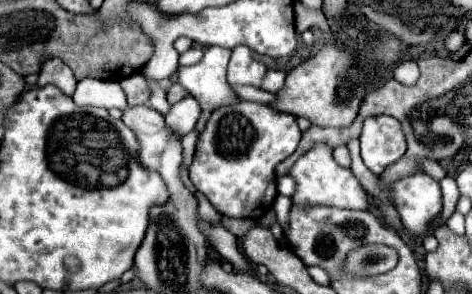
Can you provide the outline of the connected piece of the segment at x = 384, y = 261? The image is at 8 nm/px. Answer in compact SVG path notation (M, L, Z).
M363 245L355 249L345 263L345 269L353 275L379 275L387 273L397 265L397 251L387 245Z

